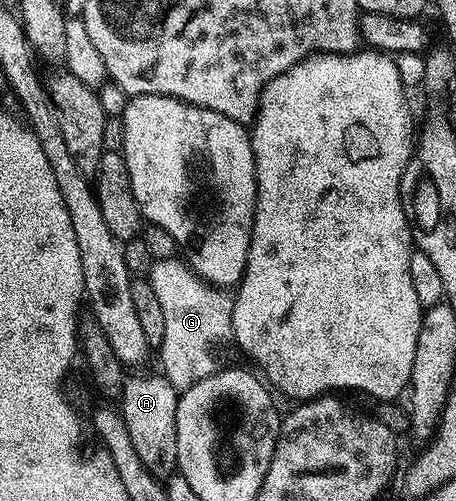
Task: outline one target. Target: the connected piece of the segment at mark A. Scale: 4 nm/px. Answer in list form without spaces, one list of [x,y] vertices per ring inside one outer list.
[[[161,373],[134,374],[122,383],[120,409],[124,424],[128,424],[128,436],[132,440],[140,460],[157,478],[163,480],[175,473],[178,465],[176,448],[176,408],[180,394]]]

